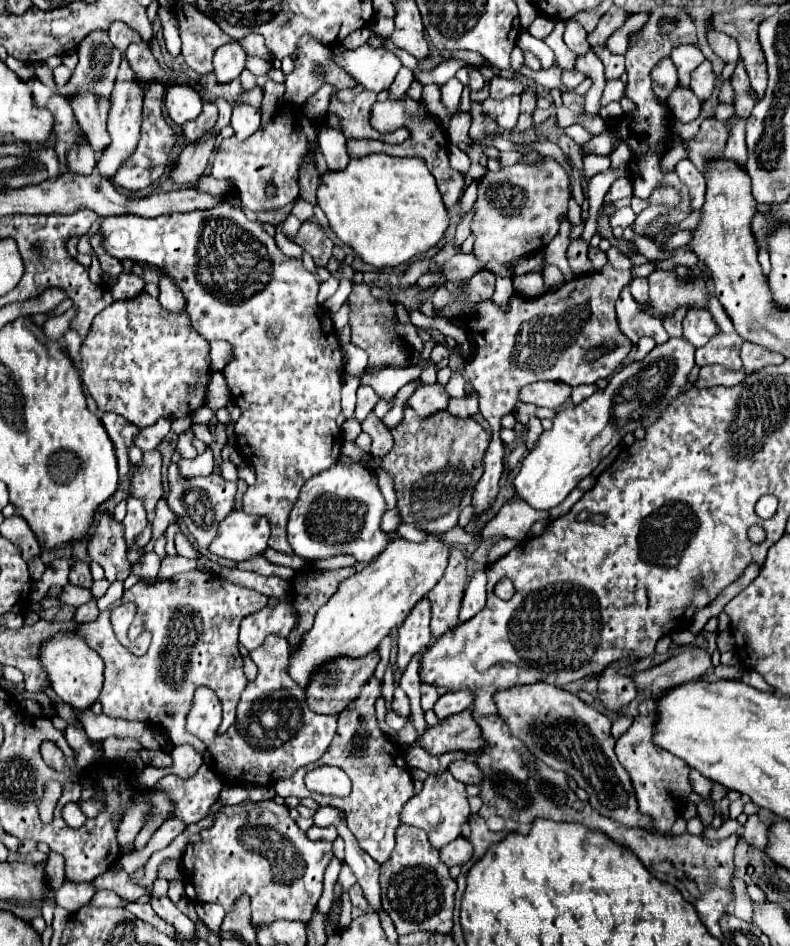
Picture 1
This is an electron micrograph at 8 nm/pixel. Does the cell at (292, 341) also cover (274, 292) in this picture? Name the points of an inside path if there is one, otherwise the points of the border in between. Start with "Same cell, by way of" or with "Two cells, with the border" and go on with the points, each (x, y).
Same cell, by way of (284, 316)

